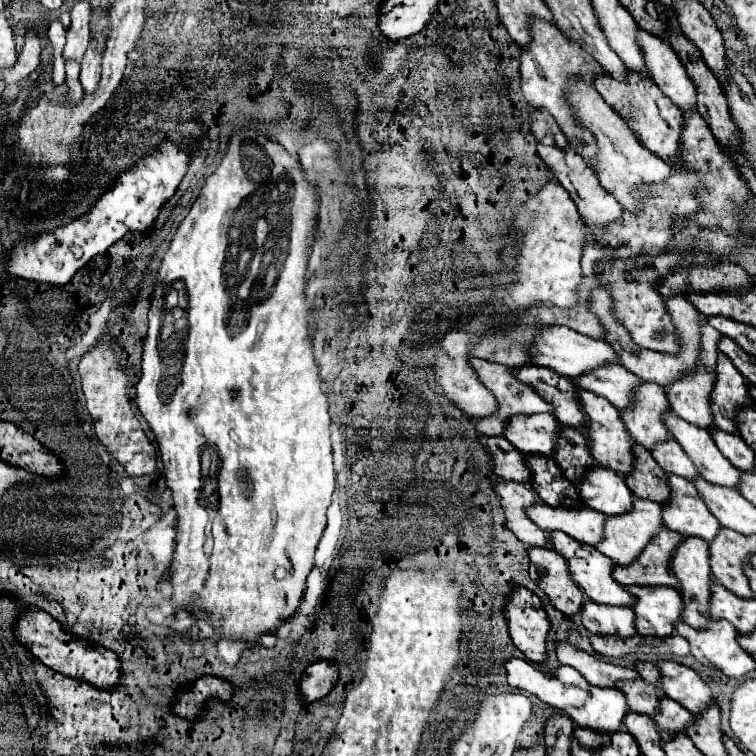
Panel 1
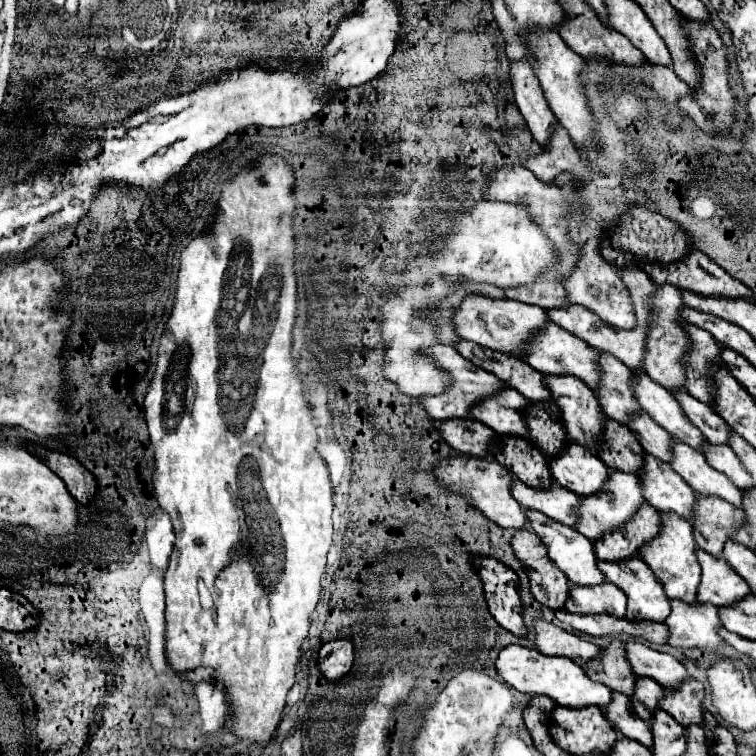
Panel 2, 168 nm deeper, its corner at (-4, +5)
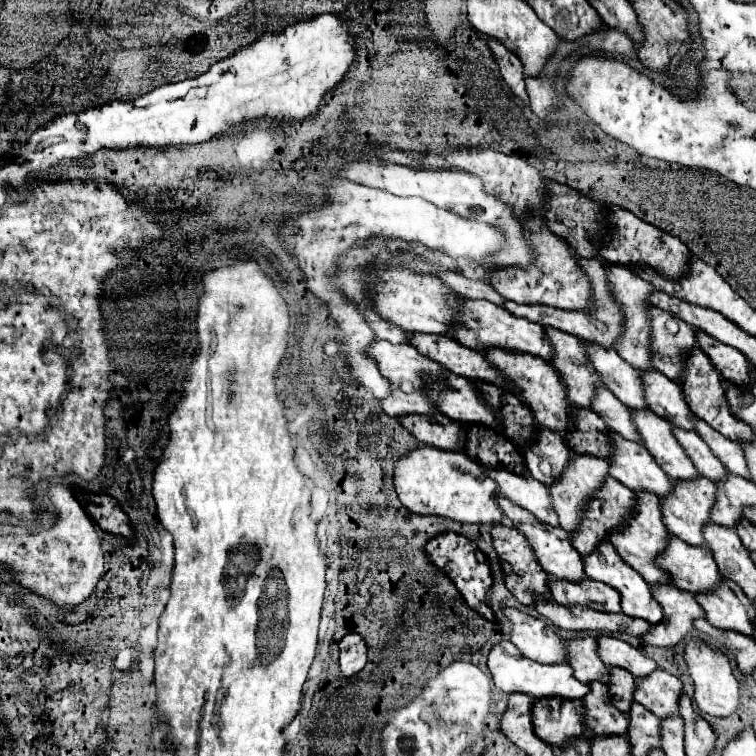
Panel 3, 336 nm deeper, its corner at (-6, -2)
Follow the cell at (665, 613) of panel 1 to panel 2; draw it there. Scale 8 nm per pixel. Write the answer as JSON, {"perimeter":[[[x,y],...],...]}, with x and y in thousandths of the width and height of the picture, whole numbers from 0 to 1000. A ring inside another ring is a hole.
{"perimeter":[[[829,741],[829,746],[798,746],[798,743],[792,743],[792,751],[798,751],[798,759],[803,762],[806,770],[819,775],[829,786],[829,820],[832,823],[845,823],[845,820],[880,823],[880,817],[888,810],[885,791],[877,780],[877,772],[869,767],[864,754],[851,741]]]}

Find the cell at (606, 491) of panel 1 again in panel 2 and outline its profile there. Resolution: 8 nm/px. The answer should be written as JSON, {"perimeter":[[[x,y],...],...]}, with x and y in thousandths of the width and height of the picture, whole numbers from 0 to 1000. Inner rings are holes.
{"perimeter":[[[761,585],[739,608],[729,608],[726,616],[734,635],[766,656],[792,653],[808,630],[808,622],[787,598],[776,598],[776,593]]]}

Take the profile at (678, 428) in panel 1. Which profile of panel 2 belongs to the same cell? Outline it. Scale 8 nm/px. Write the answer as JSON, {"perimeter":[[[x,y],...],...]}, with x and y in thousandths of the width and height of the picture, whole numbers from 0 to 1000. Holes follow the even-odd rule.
{"perimeter":[[[845,492],[845,532],[851,534],[851,542],[890,579],[906,585],[922,598],[930,598],[935,579],[914,561],[893,524],[880,513],[872,513],[872,508],[853,497],[853,492]]]}

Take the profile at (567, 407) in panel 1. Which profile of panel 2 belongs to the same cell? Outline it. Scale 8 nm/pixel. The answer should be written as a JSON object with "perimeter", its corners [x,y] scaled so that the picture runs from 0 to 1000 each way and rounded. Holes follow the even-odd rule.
{"perimeter":[[[610,450],[602,455],[618,476],[626,481],[634,481],[634,487],[644,487],[644,492],[660,497],[663,503],[671,503],[676,513],[697,524],[702,532],[729,532],[731,524],[726,513],[721,511],[721,495],[705,489],[694,476],[684,471],[665,471],[663,466],[649,466],[647,460],[634,460],[634,455],[623,455],[618,450]]]}

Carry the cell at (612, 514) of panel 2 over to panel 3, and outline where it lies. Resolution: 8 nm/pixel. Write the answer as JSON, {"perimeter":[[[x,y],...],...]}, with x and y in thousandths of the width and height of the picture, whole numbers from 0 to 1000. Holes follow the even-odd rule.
{"perimeter":[[[758,599],[750,618],[745,620],[742,631],[726,642],[726,655],[729,655],[729,665],[731,665],[731,673],[739,684],[739,694],[758,705],[769,689],[769,681],[771,681],[771,673],[776,671],[779,660],[784,657],[784,652],[798,642],[798,634],[806,628],[806,612],[803,607],[795,607],[795,604],[787,604],[787,602],[766,602],[766,599]]]}

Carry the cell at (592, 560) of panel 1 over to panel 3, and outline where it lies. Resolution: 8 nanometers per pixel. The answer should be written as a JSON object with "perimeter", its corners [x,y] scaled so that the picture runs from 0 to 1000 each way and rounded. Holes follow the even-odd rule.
{"perimeter":[[[660,652],[655,655],[655,663],[660,668],[660,673],[665,676],[665,681],[679,692],[679,697],[684,697],[687,705],[694,708],[694,713],[700,716],[705,731],[708,731],[708,739],[710,745],[718,750],[721,758],[737,763],[737,766],[753,766],[753,769],[763,769],[763,766],[771,766],[774,758],[771,758],[771,739],[769,734],[758,726],[755,721],[755,708],[742,700],[742,697],[729,697],[724,692],[710,692],[710,684],[700,681],[700,676],[684,671],[681,665],[676,665],[673,660],[663,657]]]}

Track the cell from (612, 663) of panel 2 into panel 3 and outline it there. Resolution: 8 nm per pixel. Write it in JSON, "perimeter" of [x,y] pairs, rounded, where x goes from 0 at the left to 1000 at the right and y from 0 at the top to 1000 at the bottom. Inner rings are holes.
{"perimeter":[[[784,843],[750,848],[750,877],[758,882],[758,893],[769,903],[782,903],[784,898],[795,903],[806,901],[806,882],[792,872]]]}

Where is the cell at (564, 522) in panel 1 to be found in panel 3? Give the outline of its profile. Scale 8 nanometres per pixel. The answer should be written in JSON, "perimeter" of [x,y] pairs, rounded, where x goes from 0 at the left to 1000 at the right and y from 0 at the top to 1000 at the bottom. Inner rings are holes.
{"perimeter":[[[647,620],[642,626],[657,639],[665,657],[702,676],[718,692],[739,694],[739,687],[729,671],[726,647],[718,639],[713,639],[702,628],[684,628],[684,626],[665,623],[665,620]]]}

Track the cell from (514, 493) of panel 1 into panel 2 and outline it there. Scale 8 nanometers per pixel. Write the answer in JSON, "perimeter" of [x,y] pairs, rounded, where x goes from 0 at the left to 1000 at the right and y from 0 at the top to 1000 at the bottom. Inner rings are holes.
{"perimeter":[[[594,606],[594,608],[583,608],[578,614],[575,630],[586,643],[618,656],[626,669],[631,669],[655,693],[663,693],[663,698],[692,701],[697,696],[700,688],[697,688],[692,672],[676,656],[676,640],[679,640],[676,624],[668,616],[663,616],[660,611],[644,611],[644,608],[628,608],[628,606],[620,606],[620,608],[618,606]]]}

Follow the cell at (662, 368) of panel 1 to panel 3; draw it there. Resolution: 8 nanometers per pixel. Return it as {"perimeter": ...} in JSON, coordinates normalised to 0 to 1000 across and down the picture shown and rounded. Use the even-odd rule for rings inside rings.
{"perimeter":[[[763,340],[763,348],[769,353],[769,358],[774,361],[779,377],[784,377],[784,409],[779,411],[747,411],[747,409],[734,409],[734,406],[721,406],[721,403],[684,403],[679,398],[668,398],[665,406],[684,417],[684,419],[694,419],[705,427],[713,427],[713,430],[729,430],[734,435],[742,435],[742,438],[750,438],[766,448],[776,448],[776,451],[784,451],[784,454],[795,454],[798,459],[806,459],[811,456],[811,451],[819,446],[819,440],[824,438],[821,427],[824,427],[824,414],[821,414],[821,406],[819,401],[811,398],[808,388],[806,388],[806,377],[803,377],[803,364],[800,364],[800,356],[798,356],[798,343],[795,340],[784,340],[784,343],[774,343],[774,340]]]}

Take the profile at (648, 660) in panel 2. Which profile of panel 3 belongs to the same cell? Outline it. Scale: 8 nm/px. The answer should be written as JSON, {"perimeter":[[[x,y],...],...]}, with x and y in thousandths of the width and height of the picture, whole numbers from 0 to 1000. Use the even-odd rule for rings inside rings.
{"perimeter":[[[795,840],[790,845],[792,851],[792,872],[800,877],[800,880],[813,880],[813,882],[821,882],[827,888],[832,888],[835,893],[840,896],[848,896],[848,893],[858,893],[858,888],[866,888],[869,880],[864,872],[853,869],[845,858],[835,856],[832,851],[821,848],[821,845],[813,845],[813,843],[803,843],[803,840]]]}

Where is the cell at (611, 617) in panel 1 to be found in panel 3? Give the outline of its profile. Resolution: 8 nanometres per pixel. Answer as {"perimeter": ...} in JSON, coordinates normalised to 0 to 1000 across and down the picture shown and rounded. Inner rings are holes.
{"perimeter":[[[726,763],[726,782],[729,790],[742,800],[776,800],[790,808],[821,808],[821,790],[819,784],[784,766],[769,766],[769,769],[750,769],[750,766],[731,766]]]}

